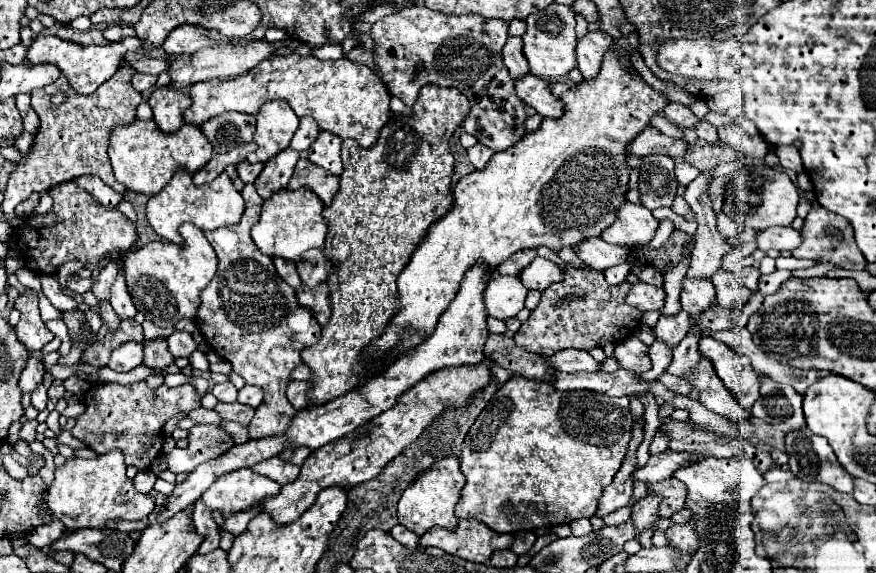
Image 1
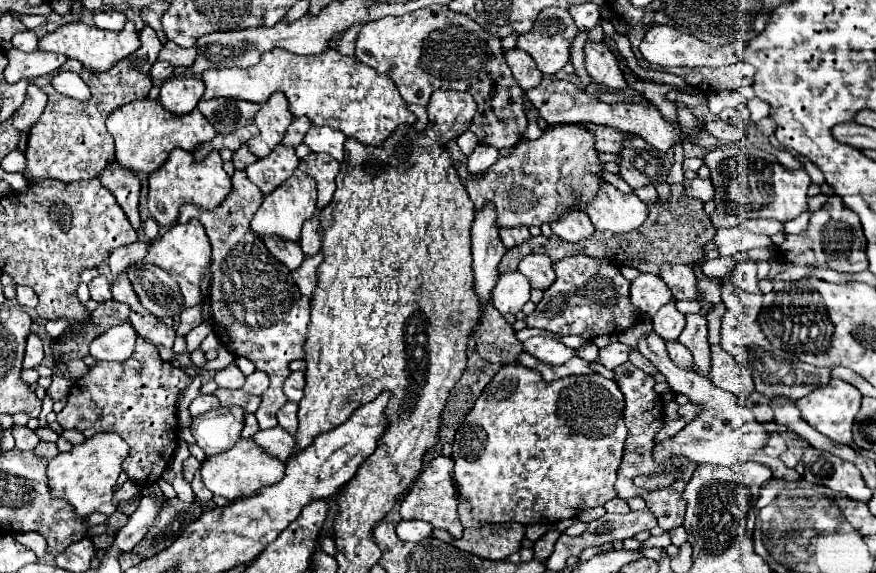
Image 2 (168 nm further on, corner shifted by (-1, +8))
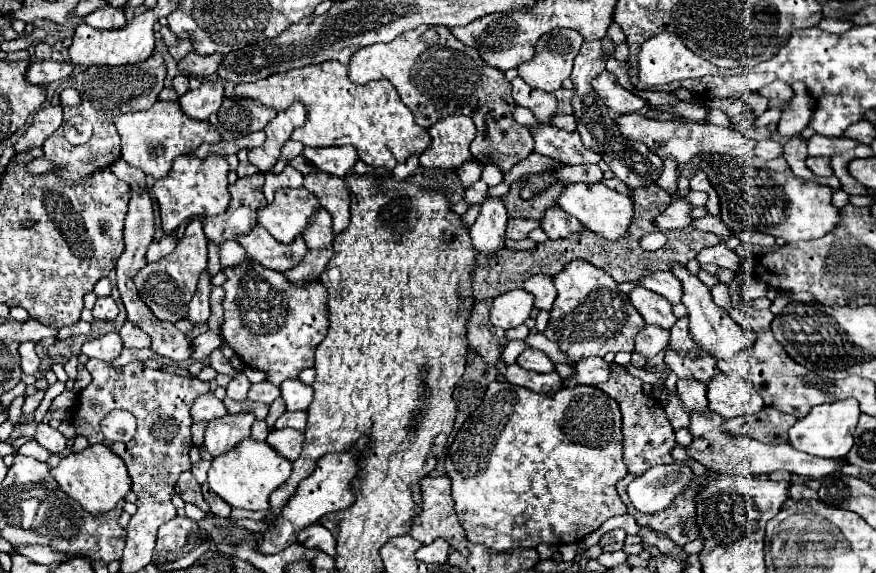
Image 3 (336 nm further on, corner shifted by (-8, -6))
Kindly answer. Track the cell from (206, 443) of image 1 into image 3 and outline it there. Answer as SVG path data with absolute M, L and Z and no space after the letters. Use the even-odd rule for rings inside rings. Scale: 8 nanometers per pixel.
M241 412L241 414L227 414L223 418L211 420L205 430L205 448L219 456L221 452L227 452L233 448L241 438L247 438L251 434L251 424L255 422L253 412Z

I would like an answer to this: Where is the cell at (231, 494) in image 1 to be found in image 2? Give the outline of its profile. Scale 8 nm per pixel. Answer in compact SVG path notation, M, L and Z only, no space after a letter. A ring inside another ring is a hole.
M240 438L236 442L236 446L230 448L228 452L222 452L218 456L208 456L208 460L202 464L200 472L202 472L204 486L212 494L218 494L232 502L232 500L250 496L250 494L258 492L260 488L266 488L266 486L272 486L274 482L278 482L278 478L282 478L282 474L284 474L284 464L274 458L268 458L268 454L264 450L260 450L260 446L256 446L254 440Z

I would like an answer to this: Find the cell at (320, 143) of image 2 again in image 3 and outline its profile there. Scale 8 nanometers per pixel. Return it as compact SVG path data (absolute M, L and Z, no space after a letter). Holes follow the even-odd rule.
M329 146L329 148L303 148L303 156L319 170L345 178L353 164L359 160L353 146Z

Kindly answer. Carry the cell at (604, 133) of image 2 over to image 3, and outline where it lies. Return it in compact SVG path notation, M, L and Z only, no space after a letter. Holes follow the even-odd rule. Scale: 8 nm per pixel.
M541 124L537 128L529 128L535 138L535 152L547 158L555 158L565 164L597 164L601 154L585 148L577 132L565 132L551 124Z

